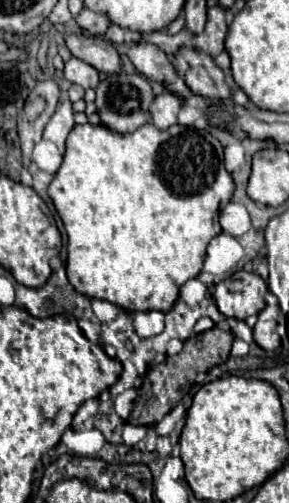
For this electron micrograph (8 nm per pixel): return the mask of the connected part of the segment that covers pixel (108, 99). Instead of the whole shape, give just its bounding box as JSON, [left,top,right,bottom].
[96,73,154,133]

